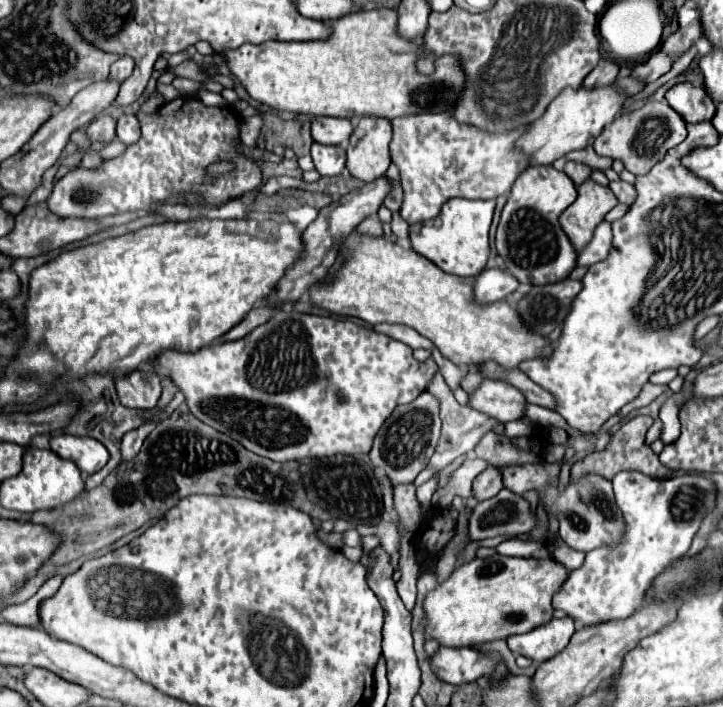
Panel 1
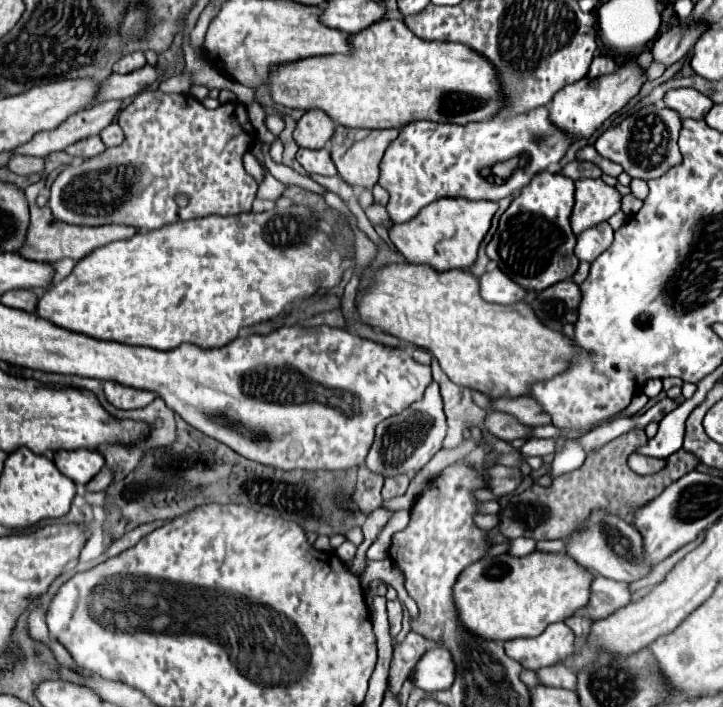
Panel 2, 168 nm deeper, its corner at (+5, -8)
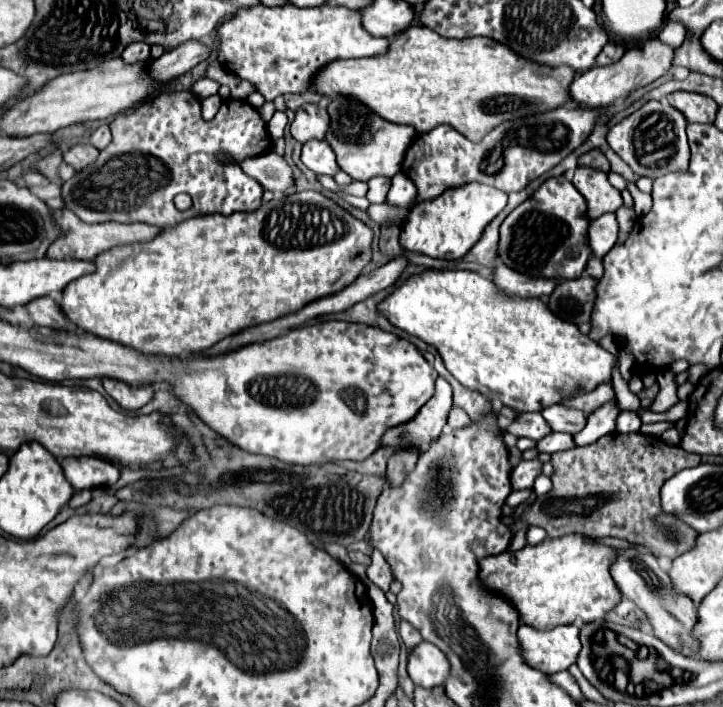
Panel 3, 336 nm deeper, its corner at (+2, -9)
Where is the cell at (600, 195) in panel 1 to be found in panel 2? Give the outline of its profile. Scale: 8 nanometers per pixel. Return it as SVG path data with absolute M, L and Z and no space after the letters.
M576 180L576 202L570 216L572 232L578 236L614 216L620 210L620 198L622 196L602 180Z

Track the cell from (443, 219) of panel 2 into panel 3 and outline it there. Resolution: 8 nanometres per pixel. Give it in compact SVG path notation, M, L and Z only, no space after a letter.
M467 183L463 187L443 191L443 195L427 199L427 203L419 203L419 207L413 207L407 213L405 221L401 223L401 247L405 251L419 251L435 259L461 259L479 241L483 229L505 205L507 193L483 183Z

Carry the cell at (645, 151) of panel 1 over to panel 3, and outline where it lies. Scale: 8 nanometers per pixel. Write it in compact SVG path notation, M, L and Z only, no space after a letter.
M647 101L639 111L611 127L607 141L611 149L637 173L639 177L657 179L667 173L685 171L689 167L689 143L685 135L687 119L669 103Z

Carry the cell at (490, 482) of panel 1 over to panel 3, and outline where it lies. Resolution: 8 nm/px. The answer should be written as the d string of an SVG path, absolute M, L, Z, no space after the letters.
M539 459L533 461L521 461L513 471L511 471L511 483L513 489L525 489L525 487L533 487L533 481L537 475L541 475L541 467L543 463Z

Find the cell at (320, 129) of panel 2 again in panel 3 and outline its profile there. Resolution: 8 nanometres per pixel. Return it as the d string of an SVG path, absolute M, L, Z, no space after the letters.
M321 103L303 105L295 111L295 119L291 123L291 135L299 143L307 143L311 139L325 139L327 127L329 127L329 115Z

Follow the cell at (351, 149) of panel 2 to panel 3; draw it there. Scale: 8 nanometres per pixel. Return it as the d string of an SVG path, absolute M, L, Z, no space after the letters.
M331 97L327 103L327 113L331 117L327 141L333 147L337 163L345 173L349 173L355 181L369 181L377 175L393 177L399 173L403 153L417 135L413 127L387 123L387 119L379 119L379 115L375 115L369 107L363 107L363 103L357 99L347 97Z

